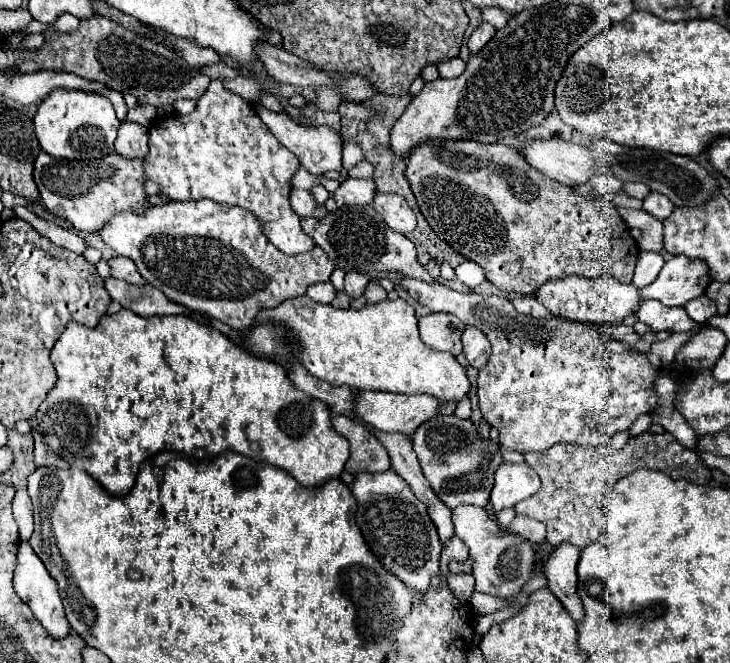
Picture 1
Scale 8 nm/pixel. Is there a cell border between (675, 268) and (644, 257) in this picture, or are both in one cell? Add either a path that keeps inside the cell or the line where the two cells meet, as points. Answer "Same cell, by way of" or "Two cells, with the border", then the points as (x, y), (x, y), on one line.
Two cells, with the border (638, 289), (651, 285), (657, 279), (657, 276), (659, 276), (659, 272), (661, 272), (666, 262)

